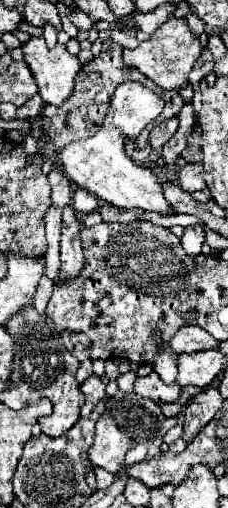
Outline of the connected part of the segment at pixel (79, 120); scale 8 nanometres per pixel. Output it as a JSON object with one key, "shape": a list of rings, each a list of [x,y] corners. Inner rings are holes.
{"shape":[[[105,40],[101,54],[97,54],[91,62],[87,62],[81,68],[81,72],[77,74],[77,80],[75,80],[77,82],[75,90],[69,96],[69,100],[65,100],[65,104],[61,104],[59,108],[45,104],[45,108],[43,108],[43,130],[51,138],[55,150],[63,148],[65,144],[69,144],[73,140],[85,138],[85,130],[89,130],[89,116],[105,116],[107,114],[107,100],[105,100],[103,90],[101,90],[101,86],[105,86],[105,78],[131,78],[131,80],[137,80],[137,82],[145,84],[147,88],[151,88],[155,94],[159,94],[163,100],[167,100],[165,102],[165,110],[154,120],[154,125],[168,120],[171,116],[175,116],[181,110],[181,106],[185,104],[175,90],[161,90],[151,80],[141,76],[141,72],[137,72],[137,68],[125,66],[125,62],[121,60],[121,50],[115,50],[111,46],[119,46],[119,44],[115,44],[113,40]]]}

